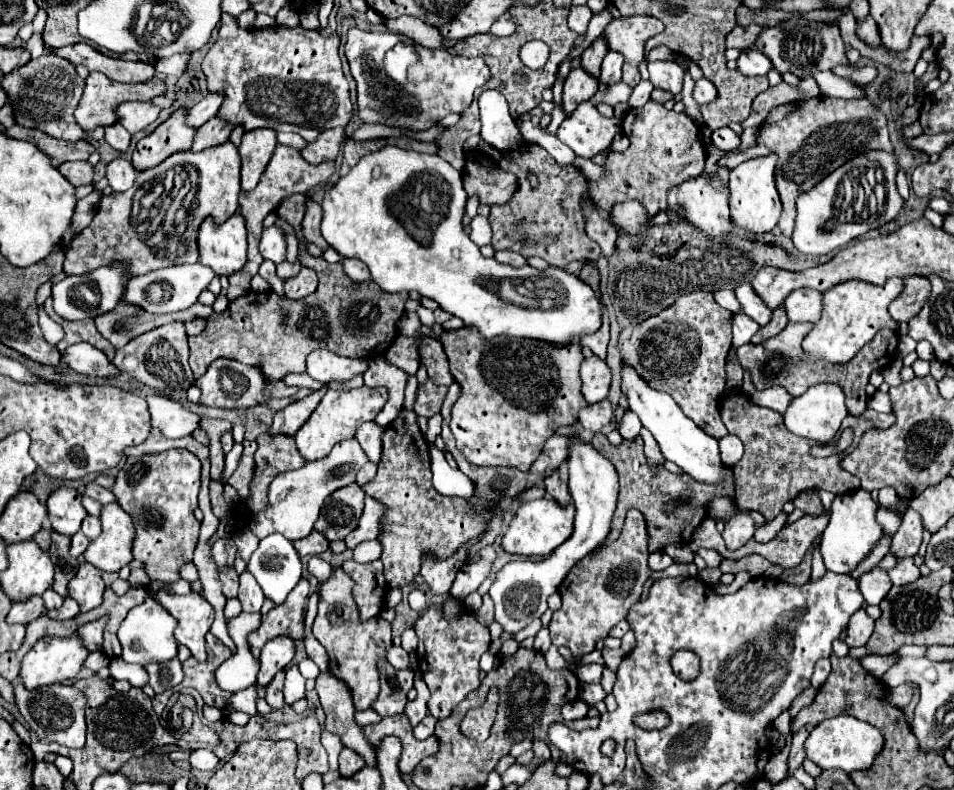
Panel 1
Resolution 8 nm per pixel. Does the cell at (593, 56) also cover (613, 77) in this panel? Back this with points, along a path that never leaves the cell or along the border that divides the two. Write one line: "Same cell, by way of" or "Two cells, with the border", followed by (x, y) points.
Two cells, with the border (598, 78), (600, 76), (603, 60), (605, 59), (605, 56), (609, 53), (610, 49)

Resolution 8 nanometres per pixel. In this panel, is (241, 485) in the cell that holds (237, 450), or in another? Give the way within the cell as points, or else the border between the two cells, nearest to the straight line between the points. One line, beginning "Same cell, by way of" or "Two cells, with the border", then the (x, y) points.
Two cells, with the border (228, 483), (229, 478), (237, 470), (237, 466), (239, 466), (241, 461), (244, 450), (242, 443)

